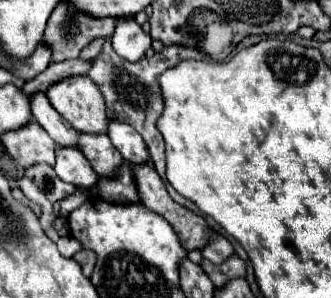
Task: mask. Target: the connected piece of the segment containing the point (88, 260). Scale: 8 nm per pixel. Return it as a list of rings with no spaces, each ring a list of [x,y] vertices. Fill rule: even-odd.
[[[82,249],[82,251],[78,251],[78,253],[74,255],[74,261],[80,263],[80,267],[82,267],[82,271],[84,271],[86,277],[92,275],[92,269],[94,269],[94,263],[96,263],[96,255],[94,255],[94,251]]]

